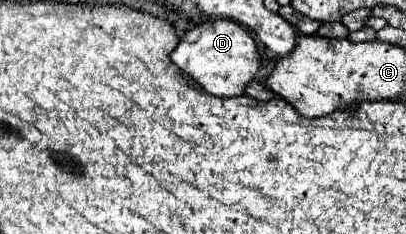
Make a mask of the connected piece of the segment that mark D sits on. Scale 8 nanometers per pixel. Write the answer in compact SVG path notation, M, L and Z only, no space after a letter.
M230 19L206 21L186 31L170 53L170 61L188 73L206 93L216 97L242 95L246 85L254 79L254 73L260 69L260 55L254 39L244 27Z

